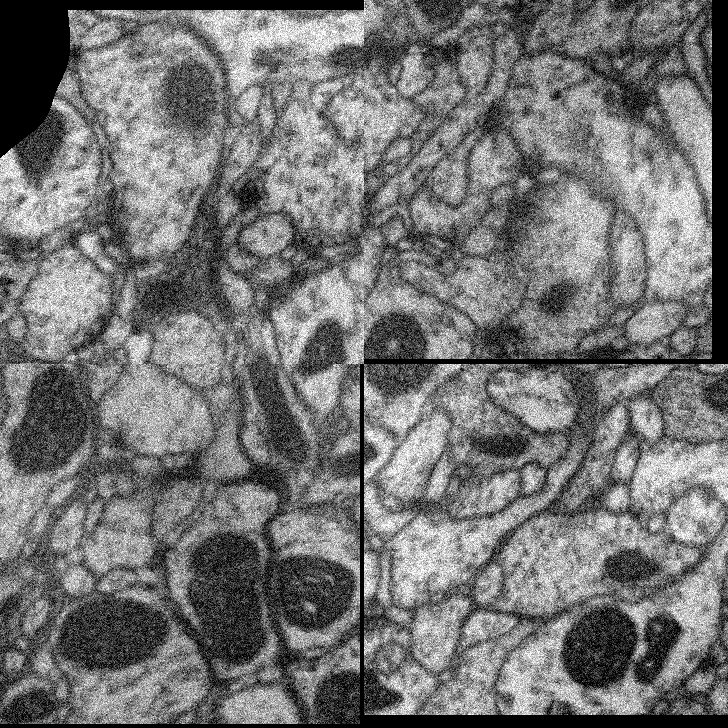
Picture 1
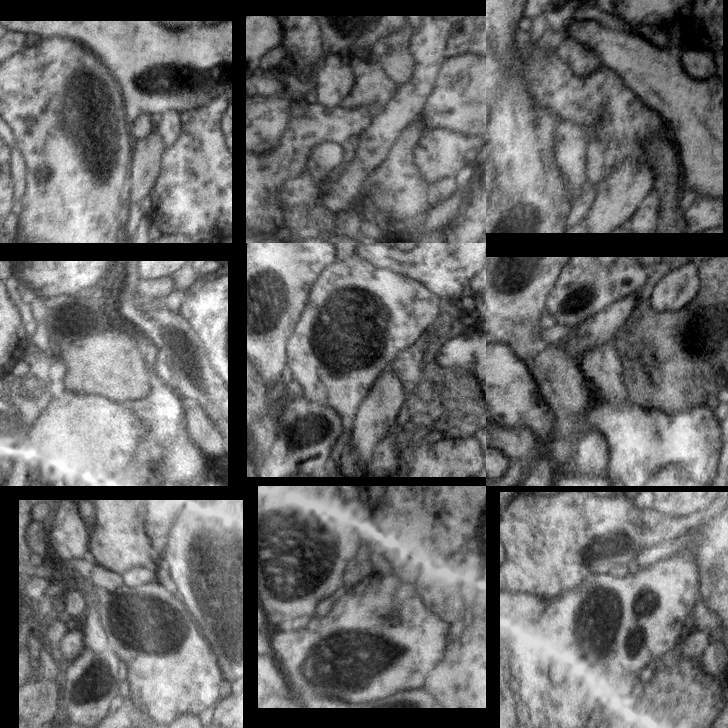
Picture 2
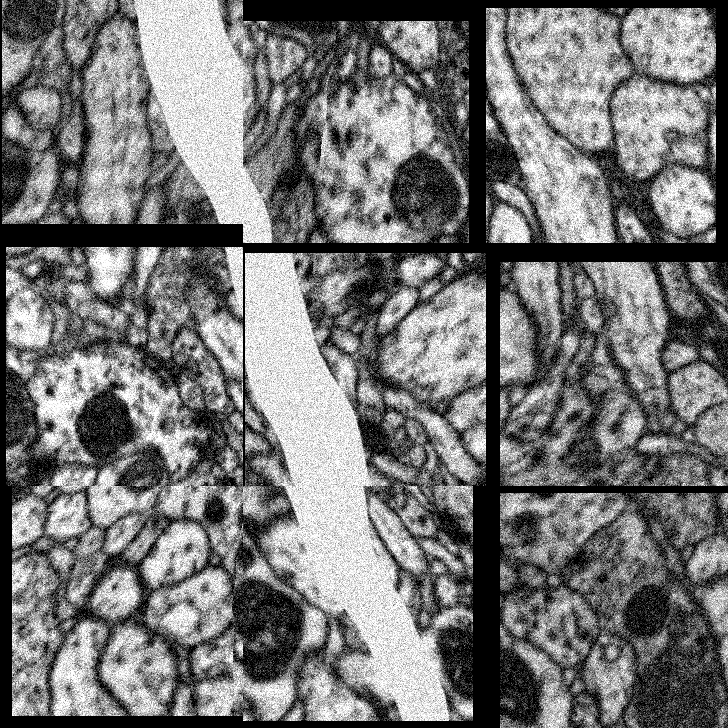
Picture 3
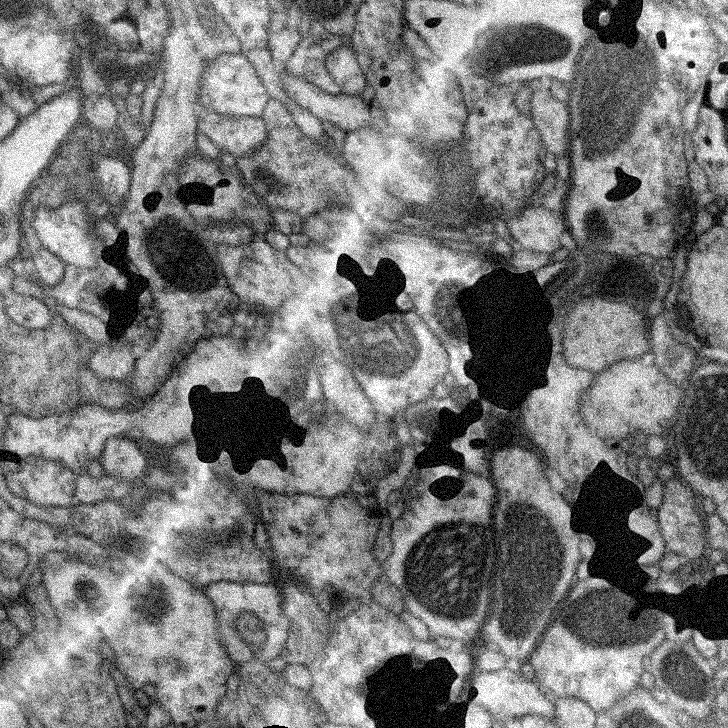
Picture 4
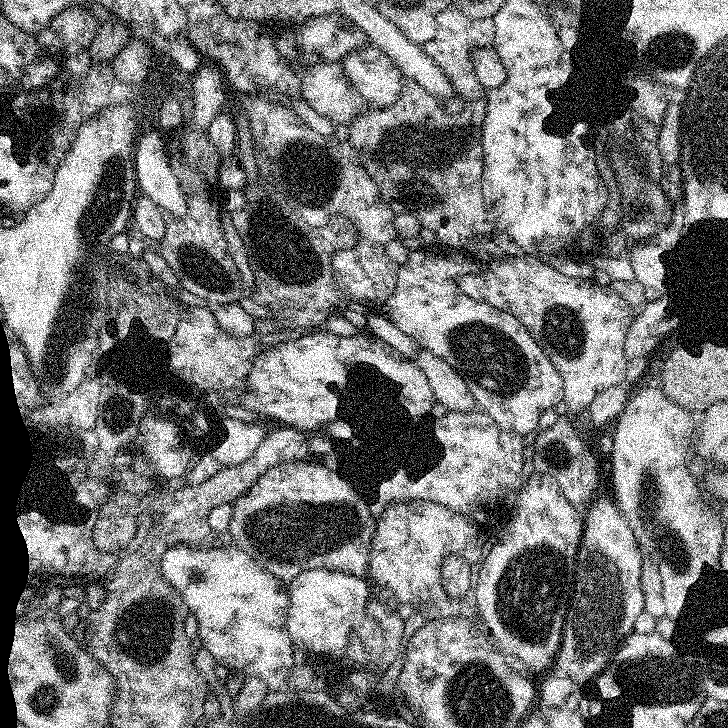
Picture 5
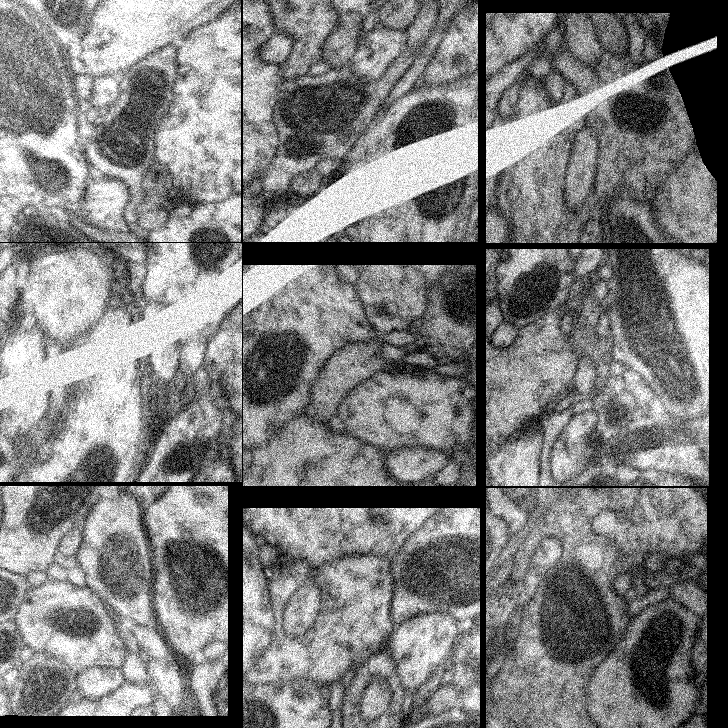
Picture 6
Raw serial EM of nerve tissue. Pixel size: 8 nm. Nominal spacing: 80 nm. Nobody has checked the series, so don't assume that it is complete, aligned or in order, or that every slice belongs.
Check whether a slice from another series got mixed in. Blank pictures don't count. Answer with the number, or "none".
3

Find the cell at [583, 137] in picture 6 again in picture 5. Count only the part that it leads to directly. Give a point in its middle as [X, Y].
[157, 180]

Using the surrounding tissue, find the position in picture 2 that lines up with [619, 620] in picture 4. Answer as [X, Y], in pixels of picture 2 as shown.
[144, 629]

